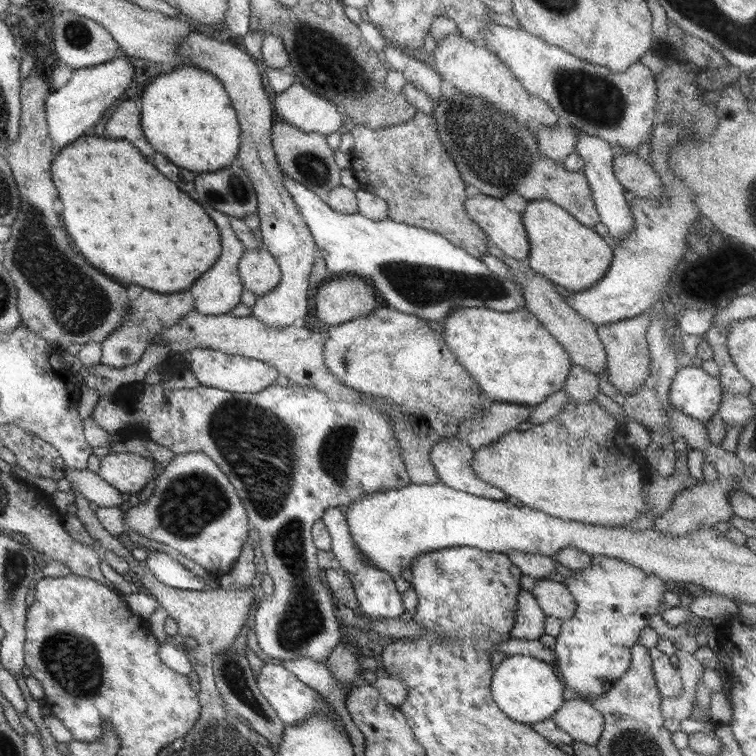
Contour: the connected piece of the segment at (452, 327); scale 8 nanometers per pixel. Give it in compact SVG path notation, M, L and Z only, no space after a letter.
M457 308L442 324L444 342L490 401L535 407L563 390L573 365L570 355L526 308L506 313Z

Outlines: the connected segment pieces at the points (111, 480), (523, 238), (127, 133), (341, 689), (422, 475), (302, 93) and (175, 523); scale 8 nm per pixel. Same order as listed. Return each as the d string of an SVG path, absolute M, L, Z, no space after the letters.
M110 452L101 459L97 472L108 484L126 494L141 491L156 474L156 461L138 453Z
M481 192L473 198L467 198L466 212L470 218L484 230L496 246L509 258L526 261L529 258L530 242L522 213L510 210L501 199Z
M131 100L123 101L112 113L105 125L107 138L114 140L128 140L132 142L144 156L146 160L152 164L154 162L154 154L156 150L148 144L148 140L142 134L142 125L140 119L140 104L136 106L136 102Z
M302 657L294 660L282 660L281 665L298 677L300 681L306 683L306 686L313 688L322 696L326 696L328 702L332 704L332 708L338 712L338 717L342 720L348 734L350 736L354 734L356 729L346 706L346 687L338 685L338 681L332 677L325 662L321 663L310 657Z
M386 410L388 421L394 427L400 456L414 484L440 483L440 477L430 461L430 450L441 436L430 427L425 416L406 414L400 410Z
M292 84L274 100L274 112L286 123L304 132L316 132L326 136L340 132L345 115L332 102L318 98L302 84Z
M202 451L176 455L164 466L164 472L156 479L154 492L146 502L127 508L124 512L124 526L131 535L144 537L171 546L182 556L194 560L208 572L213 586L223 583L226 573L233 567L240 556L240 550L249 536L249 520L244 504L237 495L236 489L218 464Z

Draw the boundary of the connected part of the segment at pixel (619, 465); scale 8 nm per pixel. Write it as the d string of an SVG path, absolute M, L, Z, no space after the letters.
M592 400L591 402L567 402L566 407L556 415L556 417L542 423L534 425L528 430L514 431L500 436L494 443L488 444L475 452L474 460L472 460L472 469L474 473L482 479L482 481L502 489L506 496L518 498L526 507L541 510L547 515L554 518L561 518L564 520L573 520L591 525L602 527L620 527L621 524L630 524L636 522L640 516L644 516L648 512L648 505L646 505L646 493L644 493L644 486L648 482L649 471L639 452L634 446L630 446L626 442L625 429L618 425L618 421L610 415L605 409L602 409L598 402Z

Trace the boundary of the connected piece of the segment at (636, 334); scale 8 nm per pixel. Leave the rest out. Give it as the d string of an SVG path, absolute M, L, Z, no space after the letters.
M646 312L635 318L623 319L597 328L599 339L604 345L607 356L607 372L610 383L625 396L630 396L642 387L649 374L651 356L649 355L649 344L646 340L650 314Z

